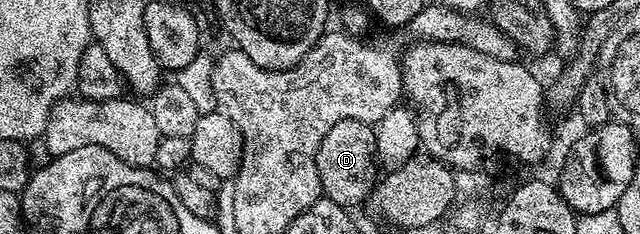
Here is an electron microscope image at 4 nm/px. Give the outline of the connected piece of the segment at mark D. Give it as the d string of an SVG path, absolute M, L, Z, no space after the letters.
M366 121L334 123L334 127L326 131L316 152L316 179L323 196L345 207L363 206L367 202L378 173L374 164L375 143L373 126Z

